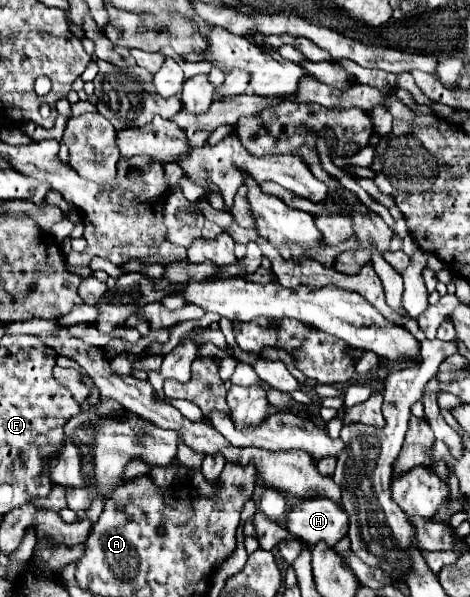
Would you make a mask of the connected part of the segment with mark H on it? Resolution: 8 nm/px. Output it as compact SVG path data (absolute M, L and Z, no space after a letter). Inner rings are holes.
M328 498L304 500L292 506L284 520L286 530L310 546L318 542L334 546L348 532L348 514Z

